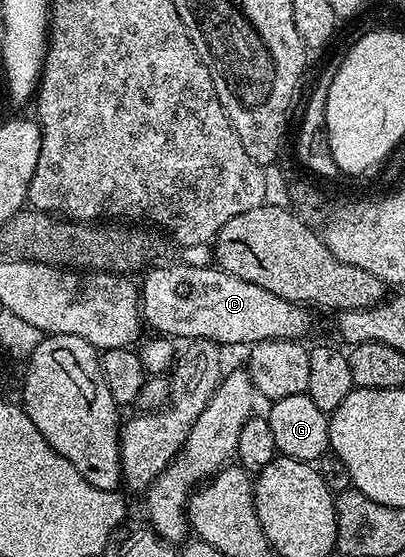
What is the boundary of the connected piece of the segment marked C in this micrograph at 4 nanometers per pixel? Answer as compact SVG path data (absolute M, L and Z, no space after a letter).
M214 265L157 266L142 275L141 305L146 325L160 335L175 340L204 338L228 348L270 338L299 340L311 330L312 311L306 305L273 296L273 292L265 292L265 288L257 288L257 284L226 274Z

